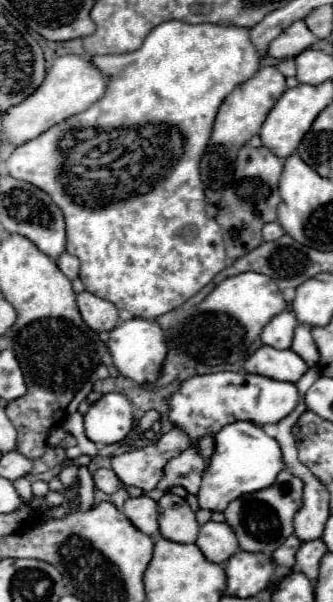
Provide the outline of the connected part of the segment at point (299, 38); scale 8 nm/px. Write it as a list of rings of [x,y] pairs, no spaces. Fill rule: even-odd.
[[[295,21],[269,45],[267,53],[275,59],[291,59],[311,47],[315,41],[317,37],[307,29],[307,25],[303,21]]]

